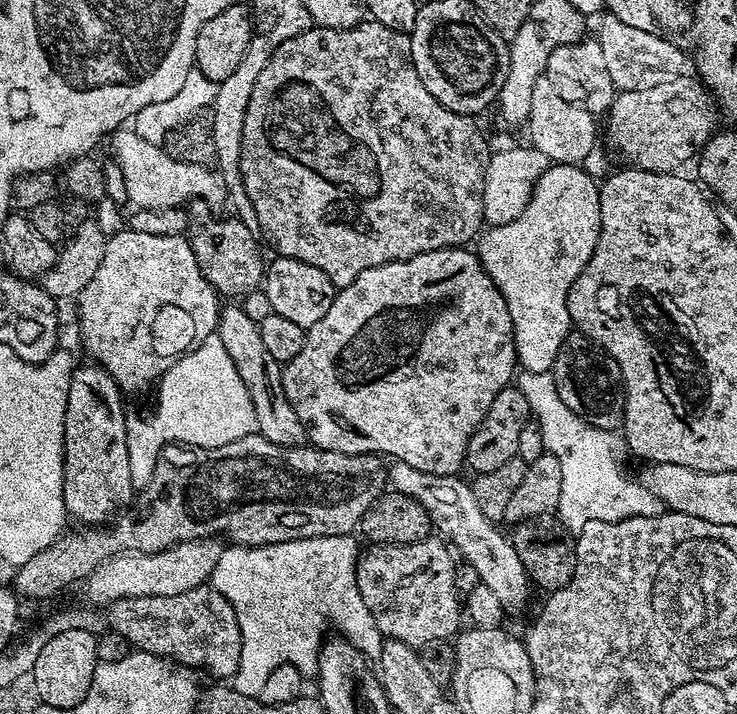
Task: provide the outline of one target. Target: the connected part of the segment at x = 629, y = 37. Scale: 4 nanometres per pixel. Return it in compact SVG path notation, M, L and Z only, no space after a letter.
M610 14L600 24L598 39L602 46L602 54L606 57L606 67L610 70L610 78L617 90L646 90L646 86L658 86L661 82L670 82L675 76L685 71L684 56L680 53L679 43L663 36L646 34L646 30L638 30L634 26L626 26L626 22L618 22Z

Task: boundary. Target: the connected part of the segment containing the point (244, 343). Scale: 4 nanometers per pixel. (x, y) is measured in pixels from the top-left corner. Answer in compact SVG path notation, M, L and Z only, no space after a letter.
M224 306L220 309L220 319L216 322L214 334L222 340L222 346L226 346L226 354L230 354L242 382L246 382L246 394L250 394L250 402L254 404L255 431L262 438L283 448L303 445L306 440L304 424L294 414L294 408L286 398L286 390L282 386L282 365L270 358L270 353L266 351L259 323L252 320L243 307Z

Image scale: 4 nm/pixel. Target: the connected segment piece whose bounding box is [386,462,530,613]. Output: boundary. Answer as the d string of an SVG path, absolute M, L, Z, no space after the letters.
M396 462L387 469L386 476L395 491L406 494L418 502L430 514L432 527L455 551L463 563L474 566L478 570L481 584L490 586L498 602L509 612L520 612L528 600L530 581L526 566L522 566L522 558L518 558L518 550L507 535L499 532L497 525L478 506L474 499L471 483L460 480L459 475L439 476L426 474L422 470L414 470L410 466Z

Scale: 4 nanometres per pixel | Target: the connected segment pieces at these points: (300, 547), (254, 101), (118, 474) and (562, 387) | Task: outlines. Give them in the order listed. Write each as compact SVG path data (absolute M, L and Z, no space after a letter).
M352 534L323 536L317 540L295 540L237 551L240 553L236 556L236 564L240 568L230 569L229 577L224 576L214 584L216 592L228 600L240 627L240 665L230 680L231 687L237 692L243 696L259 697L266 678L270 678L270 674L274 674L274 670L283 664L292 664L308 674L315 673L320 663L320 649L328 623L337 624L352 647L367 656L369 661L379 661L386 638L378 630L356 581L358 547L355 539L357 537Z
M368 18L352 28L313 26L306 29L302 34L282 42L282 46L278 46L278 50L274 50L270 62L266 62L266 70L262 70L258 82L254 82L254 94L250 94L250 106L246 106L246 126L242 126L242 158L240 159L242 182L246 186L246 194L250 198L250 203L254 206L255 213L258 214L263 239L265 241L268 239L272 243L273 253L276 256L298 258L298 262L310 262L310 266L318 266L318 270L322 270L322 274L326 274L326 278L330 278L330 282L337 290L350 286L350 282L354 282L354 278L358 278L358 274L362 274L364 268L373 268L379 264L389 264L396 259L409 260L423 252L438 250L439 248L458 248L467 245L469 243L467 240L473 239L472 241L475 241L481 231L480 224L485 223L484 183L486 182L486 166L490 155L488 140L480 133L480 128L476 123L477 121L473 117L451 112L446 106L442 106L442 102L438 102L438 98L434 98L434 94L430 94L430 90L426 90L426 86L422 86L422 78L418 78L418 70L412 61L412 42L409 33L390 30L390 26L382 26L376 20Z
M84 362L73 371L64 415L60 494L63 511L81 520L84 526L100 526L111 521L121 511L119 508L134 496L128 454L130 424L124 421L122 399L114 378L99 364Z
M576 330L569 332L558 350L554 375L562 402L566 402L574 414L581 416L587 424L607 432L615 433L623 429L626 398L622 370L618 370L618 362L614 362L614 358L610 358L610 354L597 346L589 336Z

